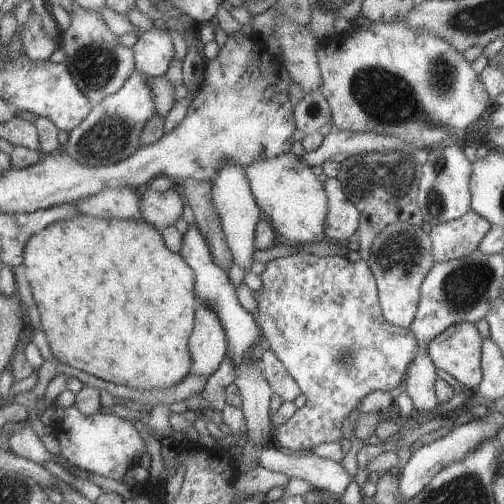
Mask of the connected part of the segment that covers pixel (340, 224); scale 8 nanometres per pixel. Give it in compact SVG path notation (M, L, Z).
M328 178L323 183L328 197L328 212L324 220L324 234L335 242L348 240L359 228L359 212L344 194L338 178Z

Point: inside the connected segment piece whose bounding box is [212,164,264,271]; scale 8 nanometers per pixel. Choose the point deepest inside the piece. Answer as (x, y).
(231, 194)

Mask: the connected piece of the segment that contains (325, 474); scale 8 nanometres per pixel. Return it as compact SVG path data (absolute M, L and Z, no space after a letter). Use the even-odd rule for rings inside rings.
M276 445L266 446L264 449L264 466L273 472L280 472L286 474L288 478L298 478L299 480L306 480L311 485L314 485L320 493L325 492L335 498L342 497L348 484L350 484L351 477L344 469L340 461L335 461L329 454L320 454L315 452L304 453L290 453L288 450L284 451Z

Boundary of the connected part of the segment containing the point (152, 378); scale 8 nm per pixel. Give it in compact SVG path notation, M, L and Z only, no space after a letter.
M78 214L72 220L60 220L60 222L50 224L46 230L42 230L40 234L34 236L26 248L25 257L27 280L31 285L33 296L42 316L42 328L60 362L74 366L78 370L84 370L84 372L102 378L102 380L136 388L144 393L152 389L170 388L170 386L182 382L190 374L192 356L190 356L189 340L195 326L196 308L194 306L198 300L195 293L194 271L186 264L180 253L172 252L166 246L159 229L146 222L142 217L124 220Z

